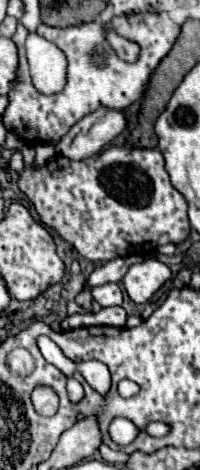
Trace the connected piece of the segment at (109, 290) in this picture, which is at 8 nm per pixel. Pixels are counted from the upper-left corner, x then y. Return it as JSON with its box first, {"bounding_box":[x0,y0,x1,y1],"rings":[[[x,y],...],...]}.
{"bounding_box":[91,282,123,306],"rings":[[[109,282],[109,284],[101,284],[97,288],[91,288],[91,294],[93,298],[103,306],[115,306],[115,304],[121,304],[123,302],[123,294],[121,294],[121,288],[119,284],[115,282]]]}

